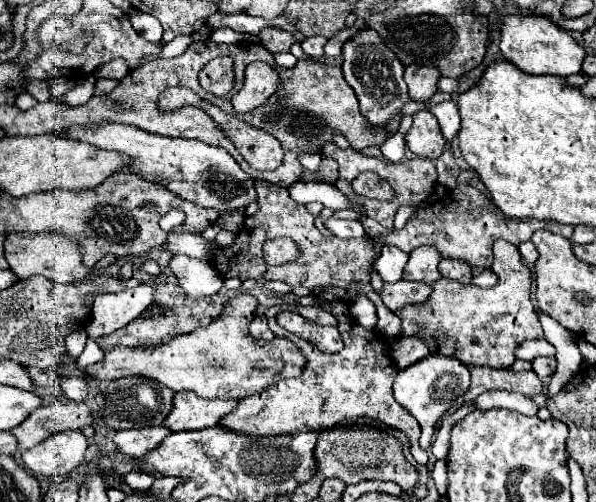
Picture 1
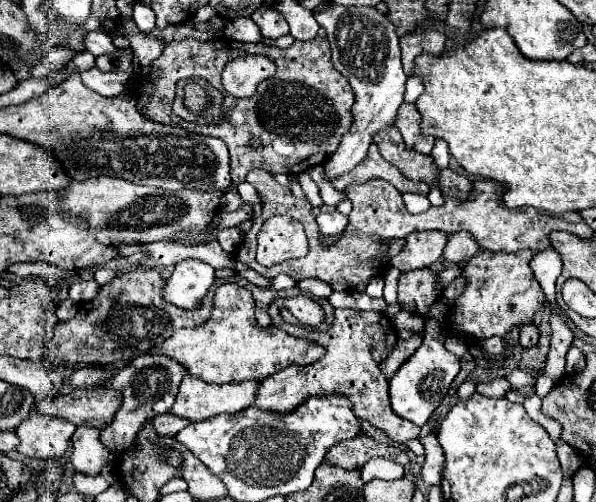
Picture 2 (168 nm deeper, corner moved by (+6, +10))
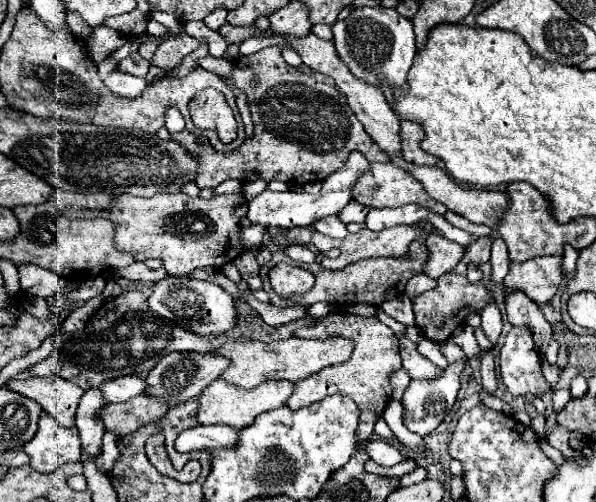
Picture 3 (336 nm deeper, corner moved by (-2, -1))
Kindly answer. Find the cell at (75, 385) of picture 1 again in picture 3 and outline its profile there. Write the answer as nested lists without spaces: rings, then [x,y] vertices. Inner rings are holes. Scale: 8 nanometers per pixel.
[[[126,376],[120,380],[110,380],[108,384],[102,384],[100,392],[108,402],[126,402],[134,396],[144,394],[146,388],[148,388],[146,380],[142,380],[138,376]]]

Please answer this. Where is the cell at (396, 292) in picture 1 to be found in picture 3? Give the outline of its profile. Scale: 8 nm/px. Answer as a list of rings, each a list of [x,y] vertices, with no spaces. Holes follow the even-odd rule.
[[[450,272],[450,274],[444,274],[444,276],[438,278],[438,286],[434,290],[428,290],[428,292],[420,294],[418,298],[412,300],[412,304],[414,304],[416,324],[424,332],[424,336],[432,342],[444,342],[452,336],[456,326],[464,324],[470,314],[480,312],[492,300],[494,300],[492,294],[488,292],[488,288],[482,282],[470,284],[466,276]]]

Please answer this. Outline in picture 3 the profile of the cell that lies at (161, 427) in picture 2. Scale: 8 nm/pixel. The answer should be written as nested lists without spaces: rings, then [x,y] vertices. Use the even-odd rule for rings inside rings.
[[[196,426],[184,430],[176,438],[178,452],[194,452],[202,448],[236,448],[240,438],[240,430],[232,426]]]

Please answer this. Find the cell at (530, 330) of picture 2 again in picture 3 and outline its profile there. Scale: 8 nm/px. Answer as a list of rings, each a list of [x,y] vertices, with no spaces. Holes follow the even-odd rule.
[[[506,292],[506,316],[512,326],[528,326],[532,330],[532,338],[536,350],[544,358],[548,342],[552,340],[552,326],[544,318],[538,304],[534,304],[524,292]]]

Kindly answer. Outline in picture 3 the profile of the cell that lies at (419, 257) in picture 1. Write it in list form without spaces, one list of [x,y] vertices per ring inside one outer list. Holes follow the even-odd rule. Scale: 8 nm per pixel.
[[[430,234],[426,244],[432,254],[430,254],[430,262],[424,268],[424,274],[432,278],[440,278],[442,274],[452,272],[464,256],[464,246],[446,240],[442,234]]]

